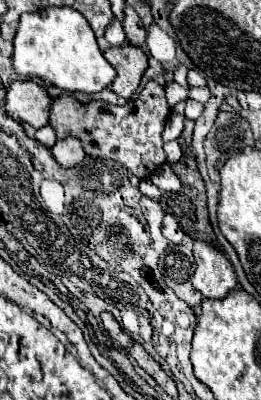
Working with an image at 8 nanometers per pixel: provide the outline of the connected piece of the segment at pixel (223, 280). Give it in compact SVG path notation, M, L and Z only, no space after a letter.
M194 240L192 246L196 258L196 270L192 284L206 298L224 298L238 284L232 262L224 256L220 248L204 240Z

